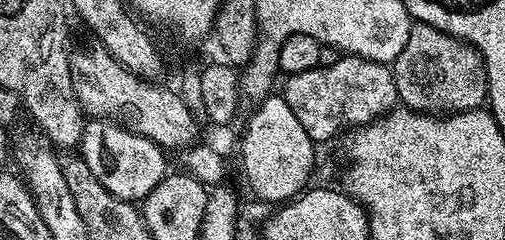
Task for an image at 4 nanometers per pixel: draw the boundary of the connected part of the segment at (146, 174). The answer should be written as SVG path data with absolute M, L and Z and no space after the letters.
M89 118L81 135L79 156L96 178L115 196L115 198L141 202L167 174L165 168L166 149L160 148L151 138L145 138L124 128L113 120Z

